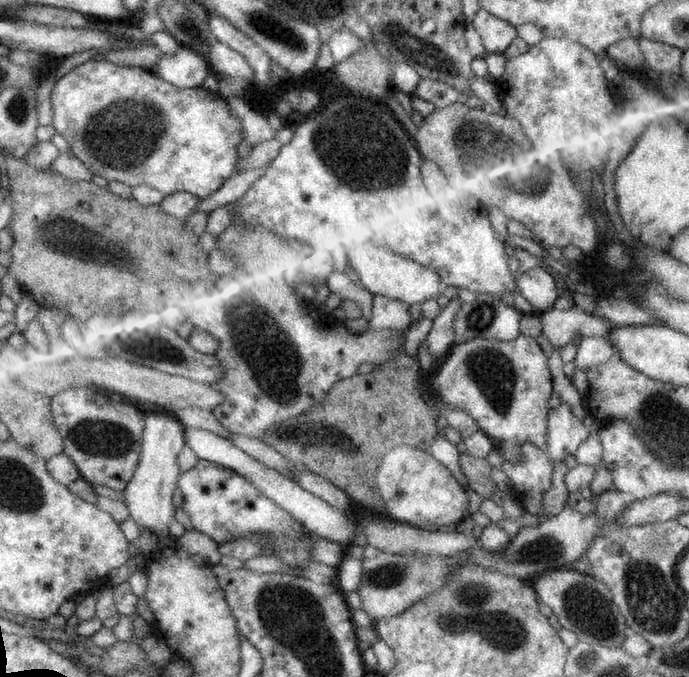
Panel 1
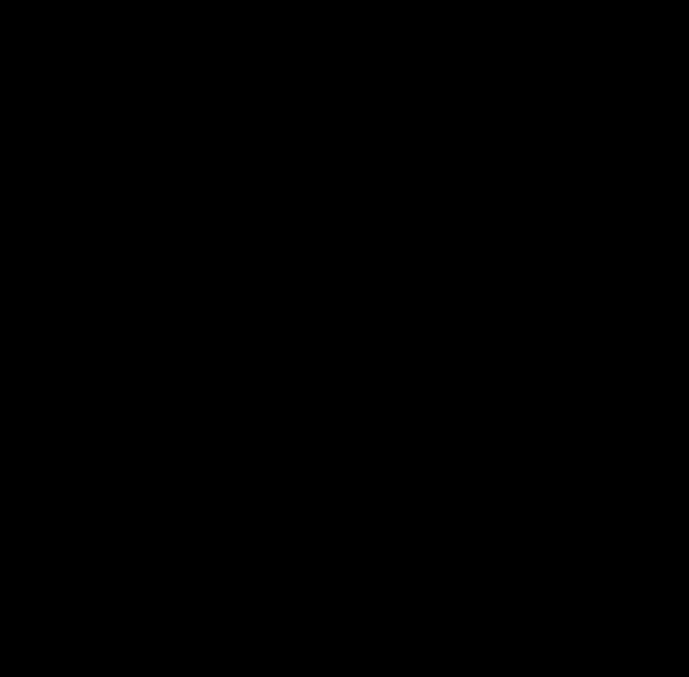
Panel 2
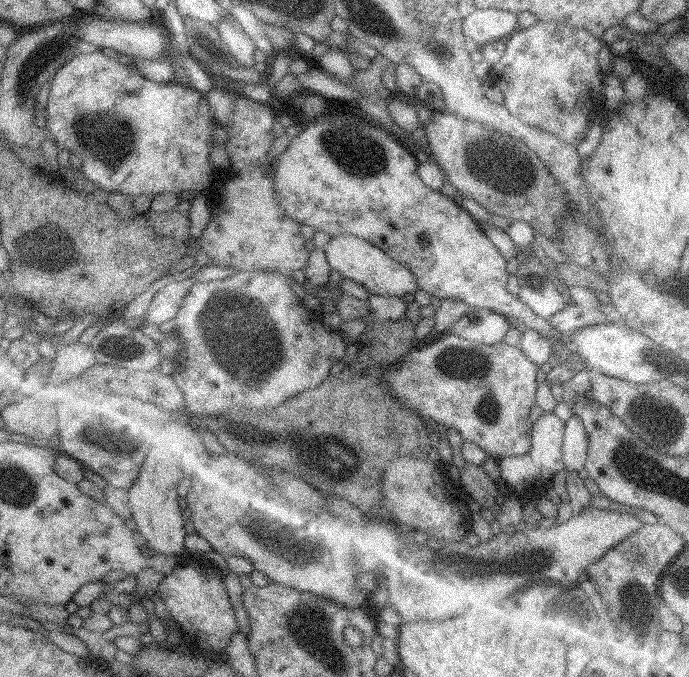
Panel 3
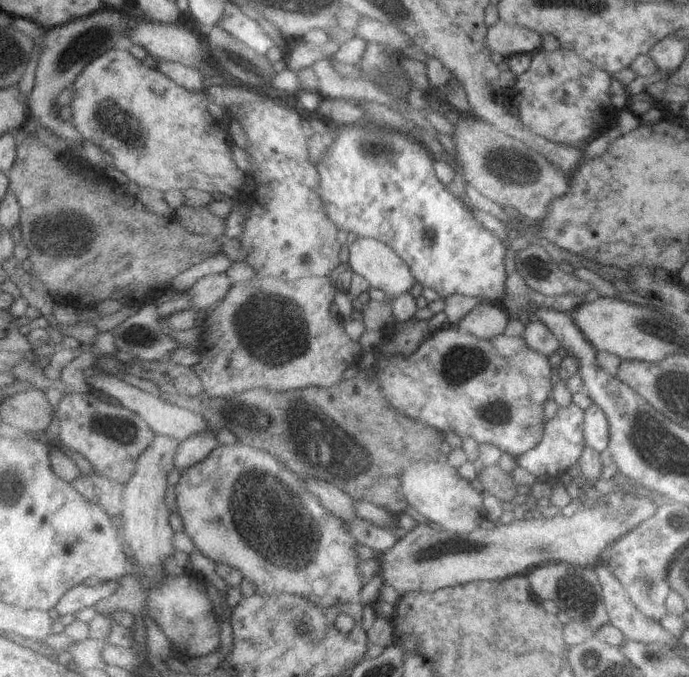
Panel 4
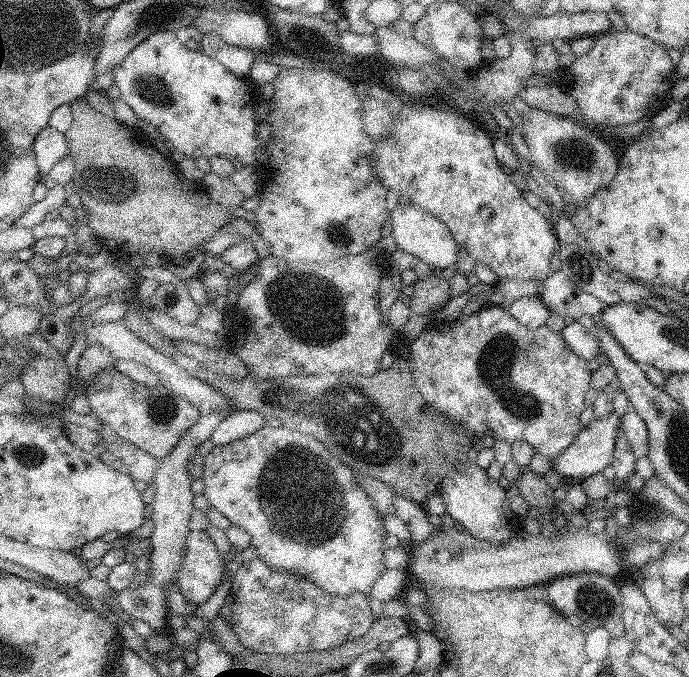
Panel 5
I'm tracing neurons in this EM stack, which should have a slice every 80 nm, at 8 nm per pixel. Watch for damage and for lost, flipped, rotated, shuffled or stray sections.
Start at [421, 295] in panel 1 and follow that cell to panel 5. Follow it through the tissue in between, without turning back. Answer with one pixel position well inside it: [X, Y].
[416, 232]

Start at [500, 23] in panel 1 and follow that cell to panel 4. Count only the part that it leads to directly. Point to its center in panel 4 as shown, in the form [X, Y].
[503, 39]

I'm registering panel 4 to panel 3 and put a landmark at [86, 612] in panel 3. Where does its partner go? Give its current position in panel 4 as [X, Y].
[65, 622]

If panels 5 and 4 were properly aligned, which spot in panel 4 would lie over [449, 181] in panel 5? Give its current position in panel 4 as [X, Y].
[395, 209]

